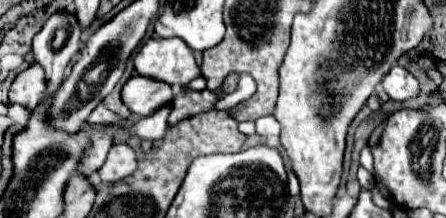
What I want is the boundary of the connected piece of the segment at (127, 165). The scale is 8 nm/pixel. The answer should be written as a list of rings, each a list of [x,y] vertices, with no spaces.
[[[113,144],[105,164],[99,168],[101,182],[113,184],[127,176],[131,176],[137,170],[137,154],[127,144]]]

